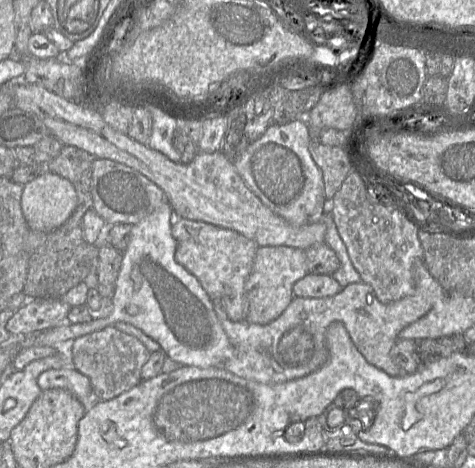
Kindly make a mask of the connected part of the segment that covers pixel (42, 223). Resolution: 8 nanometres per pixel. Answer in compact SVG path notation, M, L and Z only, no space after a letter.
M43 171L24 185L21 209L31 231L49 233L64 224L77 203L73 184L50 171Z

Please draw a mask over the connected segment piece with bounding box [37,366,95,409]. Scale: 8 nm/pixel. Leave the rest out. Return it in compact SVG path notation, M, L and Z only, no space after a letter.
M74 366L46 370L39 375L37 382L42 391L55 388L69 391L86 409L91 409L95 402L95 393L89 378Z

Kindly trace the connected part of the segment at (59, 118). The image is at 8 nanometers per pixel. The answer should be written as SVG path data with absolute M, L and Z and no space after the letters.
M24 75L14 84L13 106L34 113L64 146L78 147L96 158L110 159L140 172L162 189L176 218L236 231L256 242L258 247L288 246L305 250L324 243L326 224L323 220L295 226L276 215L251 191L233 161L221 151L199 152L188 164L174 163L162 153L110 127L99 111L67 100L43 86L27 83Z

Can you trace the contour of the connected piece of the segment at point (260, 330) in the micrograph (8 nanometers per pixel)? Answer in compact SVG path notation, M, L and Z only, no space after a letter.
M416 260L413 265L415 281L414 294L398 301L381 303L373 288L364 282L350 284L331 297L301 298L294 297L278 318L266 325L253 324L246 320L232 321L228 318L220 299L213 299L214 309L229 339L229 357L222 367L245 379L263 384L277 384L306 376L322 367L328 358L325 344L325 333L333 322L341 322L345 326L352 342L368 363L384 371L391 377L402 375L400 367L390 357L390 350L398 339L398 334L408 325L426 315L436 304L446 298L446 291L430 274L423 260Z

